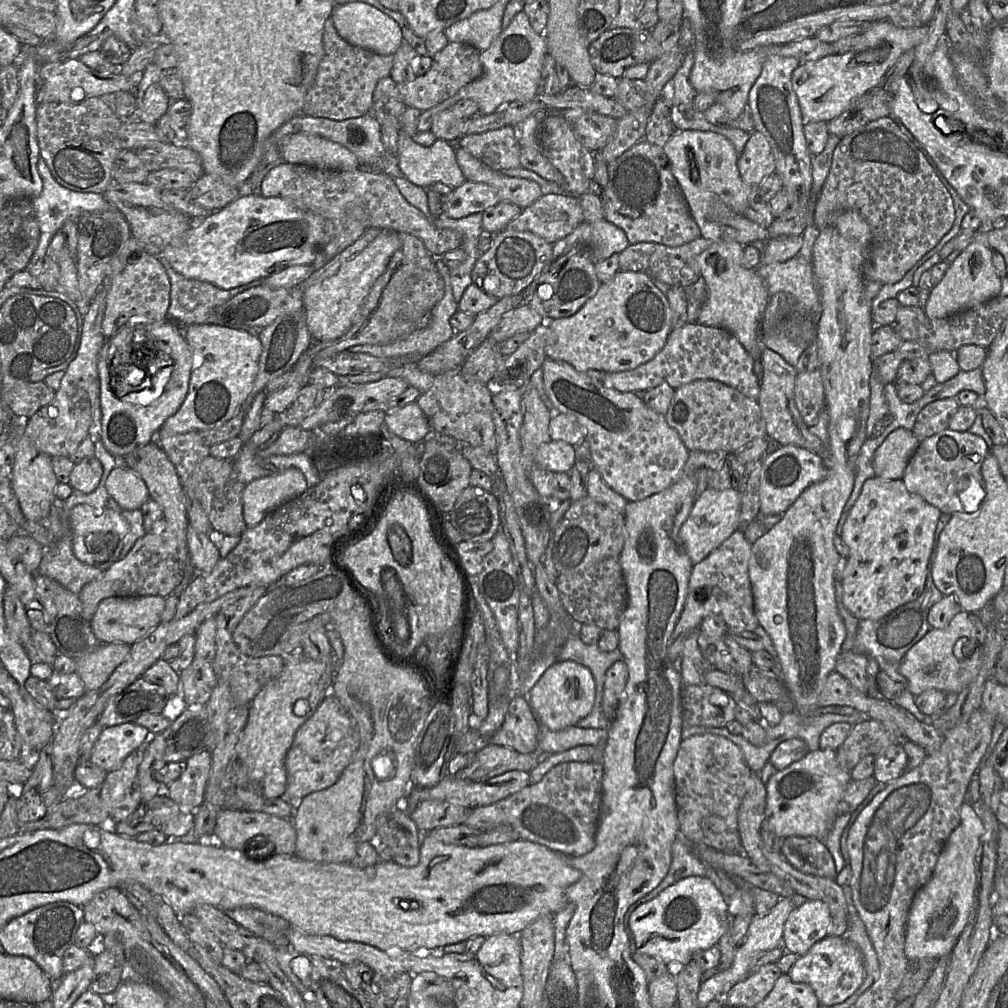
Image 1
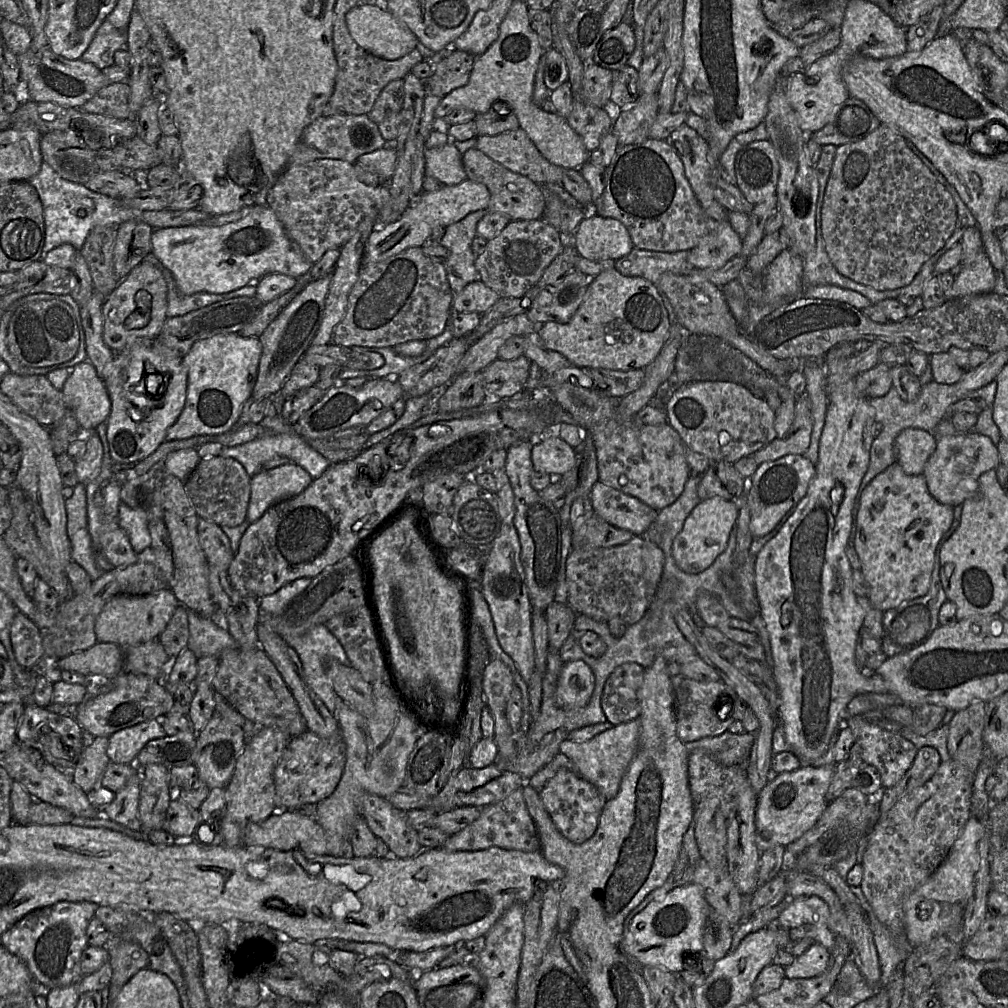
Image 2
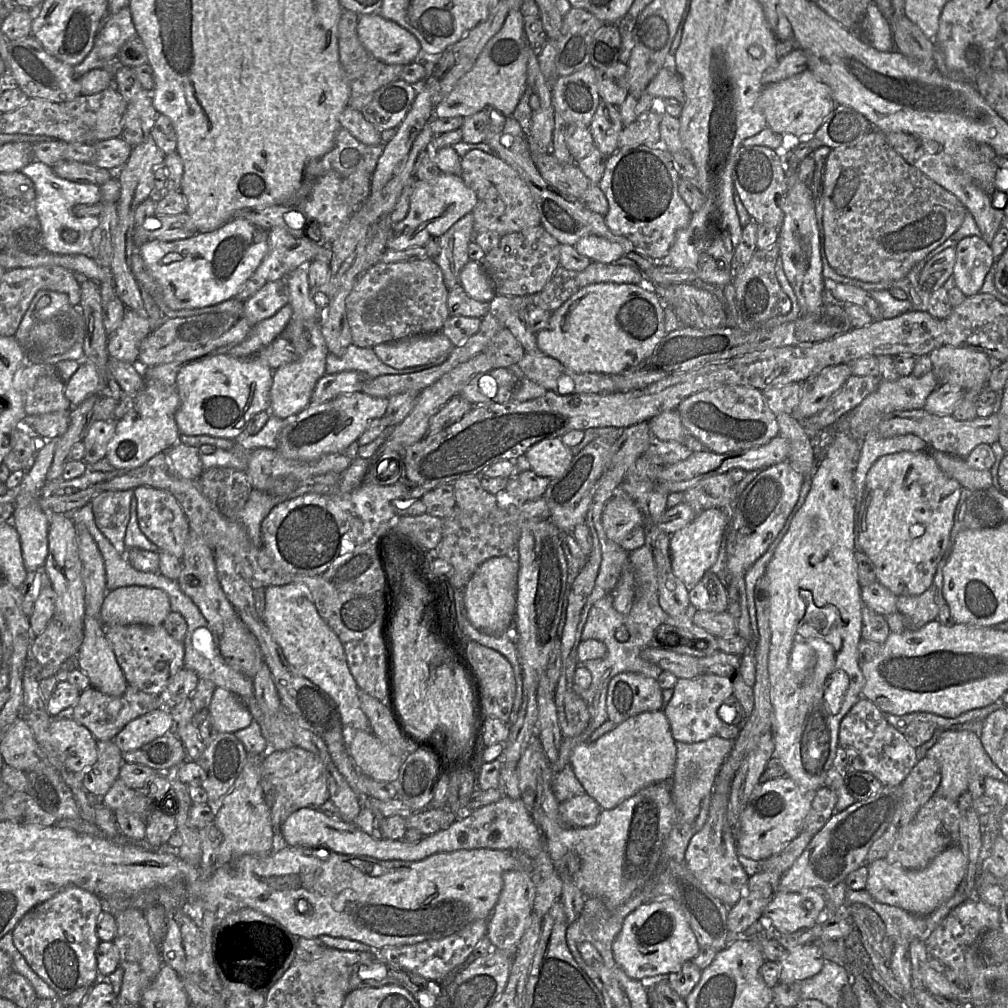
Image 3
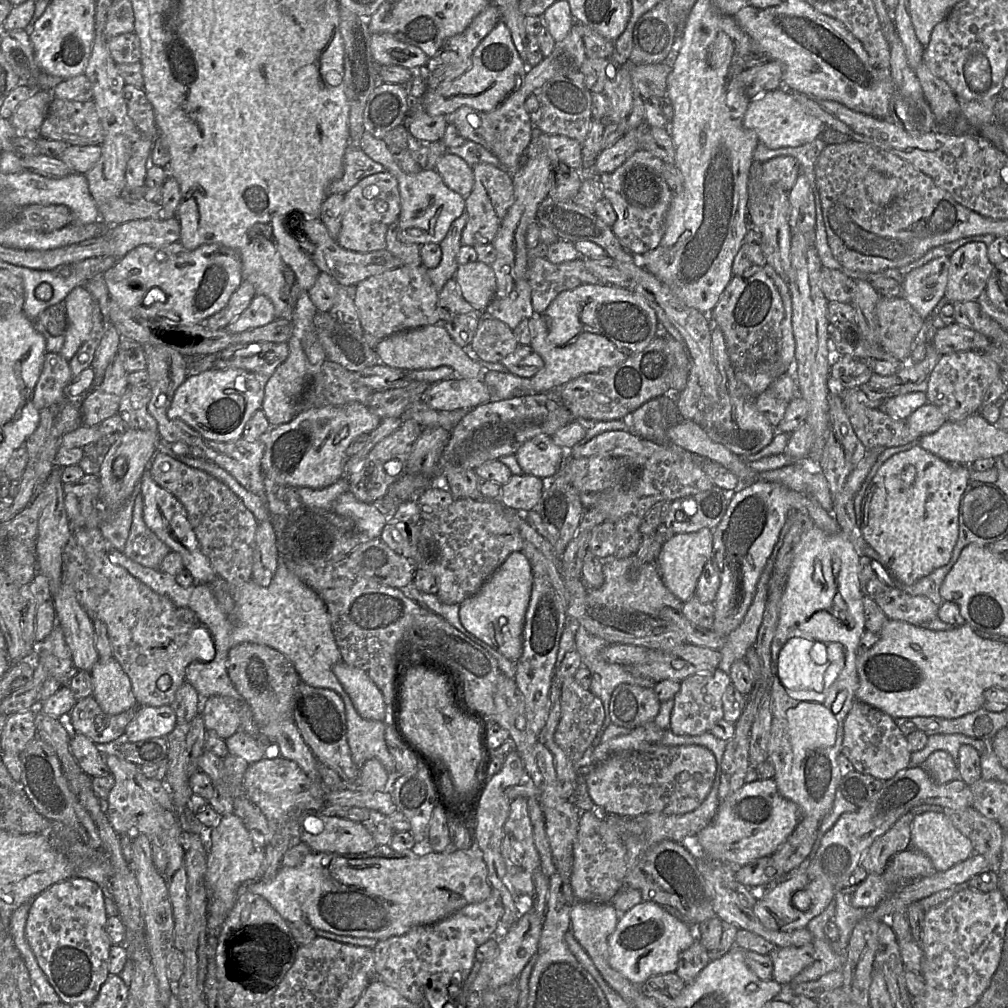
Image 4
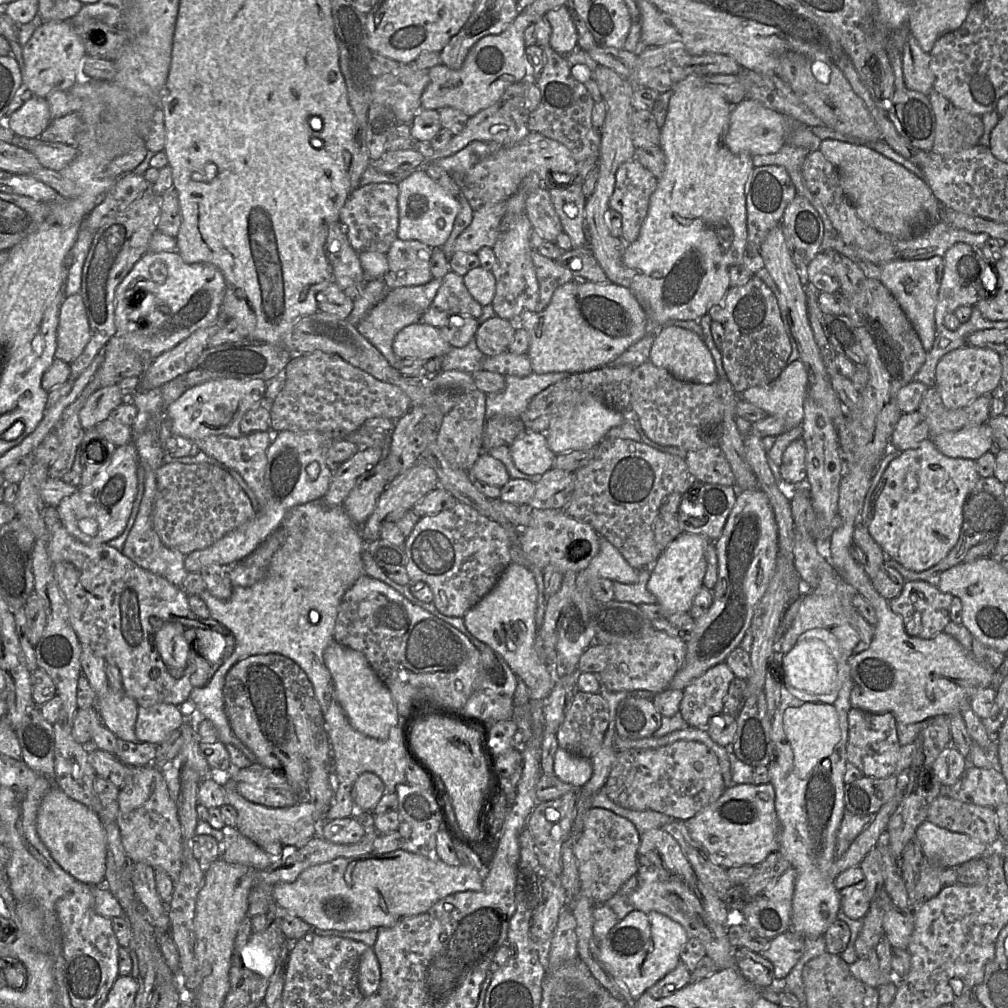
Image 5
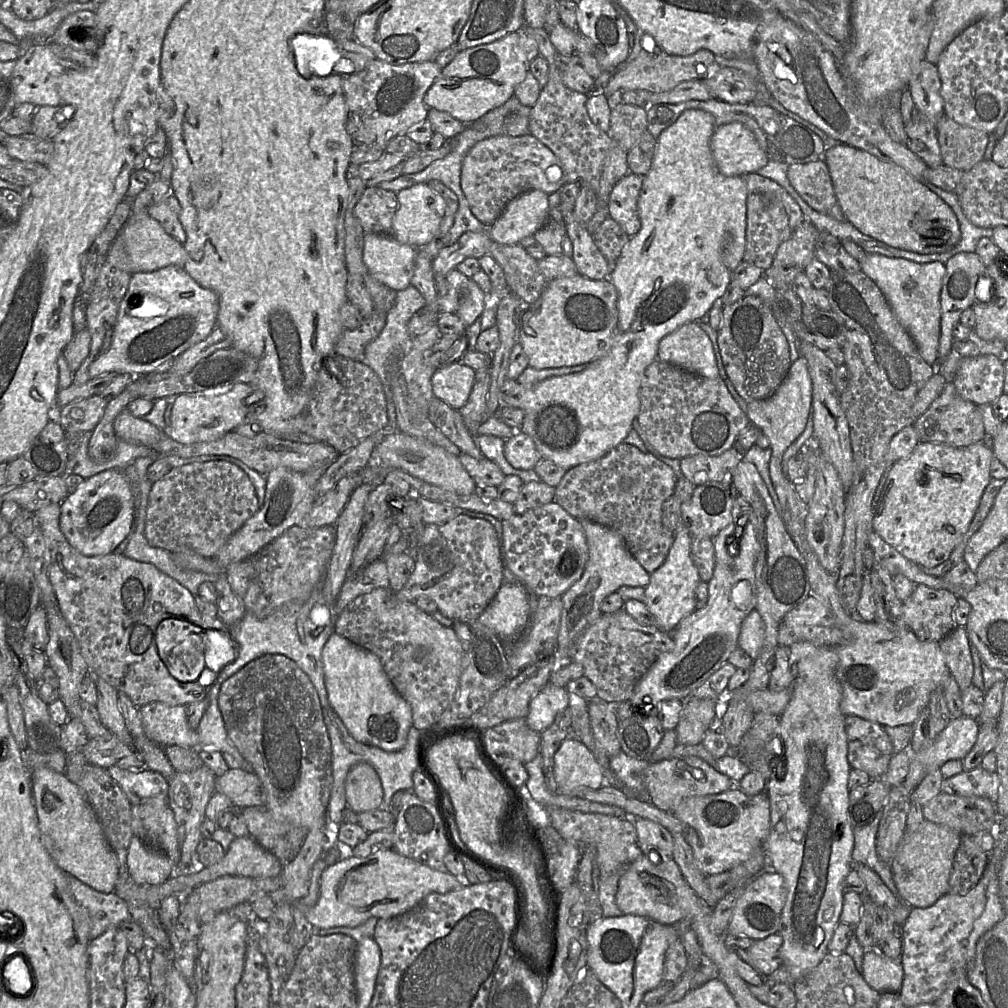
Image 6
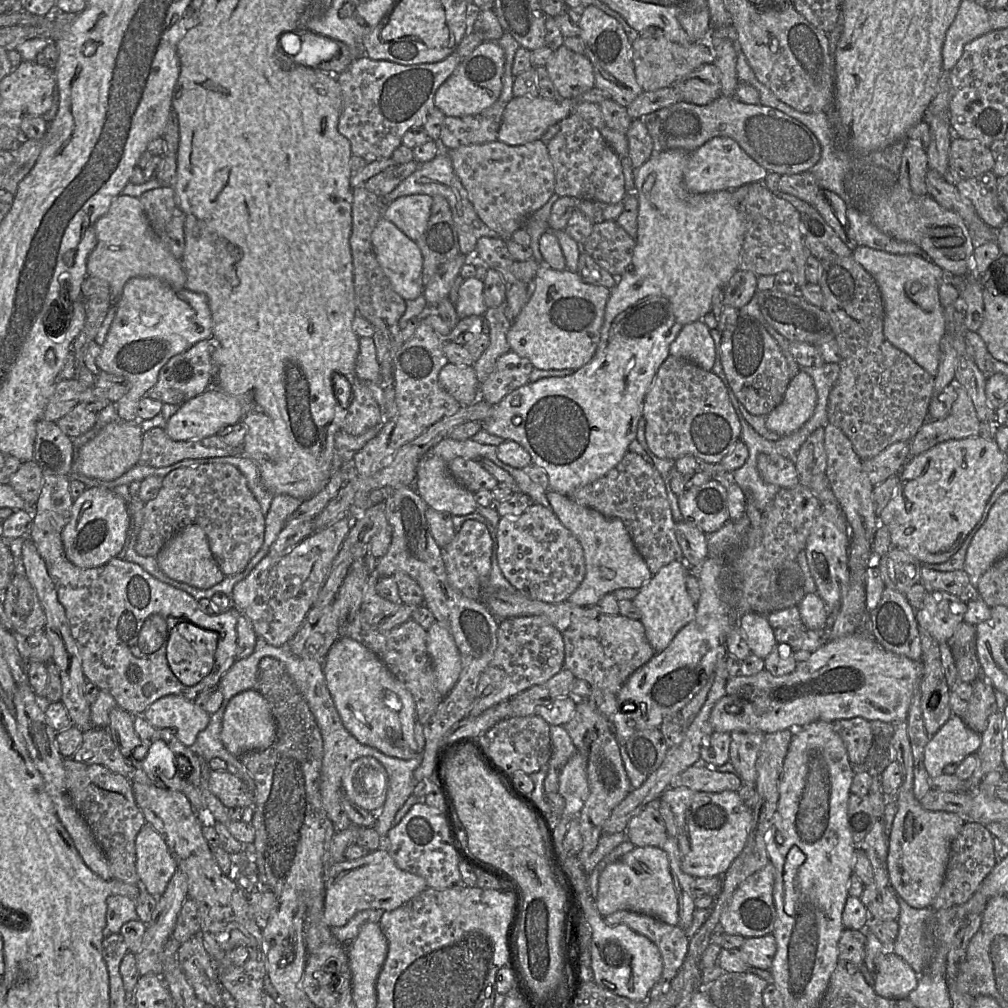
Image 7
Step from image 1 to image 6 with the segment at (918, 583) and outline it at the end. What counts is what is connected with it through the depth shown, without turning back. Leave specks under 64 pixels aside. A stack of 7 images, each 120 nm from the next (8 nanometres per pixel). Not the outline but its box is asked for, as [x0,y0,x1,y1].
[873,441,992,567]

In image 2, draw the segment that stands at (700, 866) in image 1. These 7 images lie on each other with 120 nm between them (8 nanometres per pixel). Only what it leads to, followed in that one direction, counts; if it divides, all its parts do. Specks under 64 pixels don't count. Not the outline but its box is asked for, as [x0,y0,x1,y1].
[646,820,701,905]

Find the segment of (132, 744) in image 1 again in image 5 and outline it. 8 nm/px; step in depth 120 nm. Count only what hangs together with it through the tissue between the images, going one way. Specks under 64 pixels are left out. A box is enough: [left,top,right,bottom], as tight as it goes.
[135,703,184,745]

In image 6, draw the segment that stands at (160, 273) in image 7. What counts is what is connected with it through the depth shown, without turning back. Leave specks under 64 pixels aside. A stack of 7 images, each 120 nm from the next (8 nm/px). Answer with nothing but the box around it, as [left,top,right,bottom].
[118,212,187,274]

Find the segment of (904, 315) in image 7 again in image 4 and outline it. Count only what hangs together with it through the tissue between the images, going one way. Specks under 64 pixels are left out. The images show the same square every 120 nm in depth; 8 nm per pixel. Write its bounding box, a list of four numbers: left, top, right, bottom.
[901,257,949,320]

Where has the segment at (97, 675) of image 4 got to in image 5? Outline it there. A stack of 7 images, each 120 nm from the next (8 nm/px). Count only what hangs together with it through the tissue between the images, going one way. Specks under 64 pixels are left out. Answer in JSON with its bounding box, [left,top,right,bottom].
[96,689,140,742]

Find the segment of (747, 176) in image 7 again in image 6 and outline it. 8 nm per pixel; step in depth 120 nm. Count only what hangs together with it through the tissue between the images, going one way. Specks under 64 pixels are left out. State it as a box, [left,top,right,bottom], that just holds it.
[710,122,769,176]

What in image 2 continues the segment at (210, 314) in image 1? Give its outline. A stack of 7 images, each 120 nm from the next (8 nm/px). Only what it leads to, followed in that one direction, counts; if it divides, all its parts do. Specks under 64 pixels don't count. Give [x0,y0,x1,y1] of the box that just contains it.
[160,266,256,316]

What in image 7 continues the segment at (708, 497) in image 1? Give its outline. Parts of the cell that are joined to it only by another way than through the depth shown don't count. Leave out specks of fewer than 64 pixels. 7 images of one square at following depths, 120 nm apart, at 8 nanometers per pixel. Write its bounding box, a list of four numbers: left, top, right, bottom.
[632,560,696,653]

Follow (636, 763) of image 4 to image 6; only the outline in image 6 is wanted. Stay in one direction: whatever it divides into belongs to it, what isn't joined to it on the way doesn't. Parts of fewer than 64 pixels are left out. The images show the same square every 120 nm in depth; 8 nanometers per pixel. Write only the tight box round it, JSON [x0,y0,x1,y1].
[645,756,733,813]

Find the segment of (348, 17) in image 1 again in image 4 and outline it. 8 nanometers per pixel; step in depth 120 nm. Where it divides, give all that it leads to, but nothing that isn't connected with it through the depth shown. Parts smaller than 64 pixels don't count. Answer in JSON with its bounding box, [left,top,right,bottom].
[370,33,430,71]

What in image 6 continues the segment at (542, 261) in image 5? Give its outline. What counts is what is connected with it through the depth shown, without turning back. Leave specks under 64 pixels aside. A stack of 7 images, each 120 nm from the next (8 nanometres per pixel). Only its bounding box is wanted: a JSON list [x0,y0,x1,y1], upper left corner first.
[488,243,549,305]

